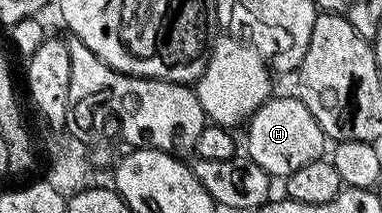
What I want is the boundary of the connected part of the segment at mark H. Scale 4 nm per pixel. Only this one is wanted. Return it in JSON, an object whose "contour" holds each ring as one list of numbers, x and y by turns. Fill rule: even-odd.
{"contour":[[272,96,263,102,262,107,252,113,246,122,247,149,246,156,257,163,257,167,265,167,272,178,285,179,293,171,305,167,305,163,313,163,324,156,325,138,317,119,309,115,309,107,300,101,298,96]]}

